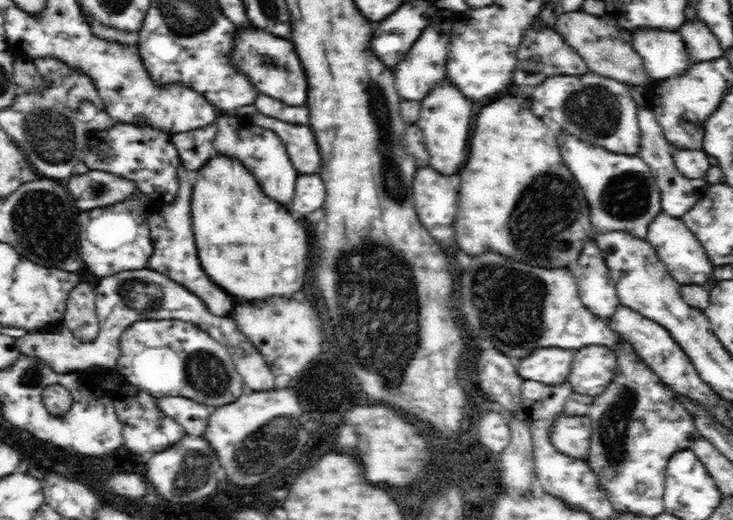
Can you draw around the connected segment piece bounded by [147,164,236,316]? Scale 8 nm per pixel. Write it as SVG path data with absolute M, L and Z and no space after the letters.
M179 164L178 176L179 192L175 196L174 202L159 204L148 218L152 241L154 241L154 256L148 260L147 268L156 272L164 272L164 276L168 276L170 280L176 280L178 284L184 284L184 288L188 288L190 292L196 292L196 297L200 296L200 300L204 300L204 304L208 304L208 309L212 313L216 312L216 316L231 315L232 308L236 305L234 304L235 299L208 280L208 276L202 272L198 256L196 256L197 248L194 244L195 238L191 221L191 198L193 185L197 180L197 171L188 172Z

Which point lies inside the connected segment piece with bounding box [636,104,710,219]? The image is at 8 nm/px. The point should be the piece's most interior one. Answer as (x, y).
(678, 194)

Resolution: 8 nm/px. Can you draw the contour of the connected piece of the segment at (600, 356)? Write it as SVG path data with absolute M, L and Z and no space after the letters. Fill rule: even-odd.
M588 345L574 351L567 381L573 392L598 396L617 376L616 354L604 345Z

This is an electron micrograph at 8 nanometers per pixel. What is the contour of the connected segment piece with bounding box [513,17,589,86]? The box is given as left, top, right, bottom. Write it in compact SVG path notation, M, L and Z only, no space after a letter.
M538 17L528 28L523 42L517 52L516 70L513 82L520 86L536 86L552 76L570 75L582 76L588 74L586 63L576 54L576 51L562 42L562 37L554 32L552 27L546 26Z

